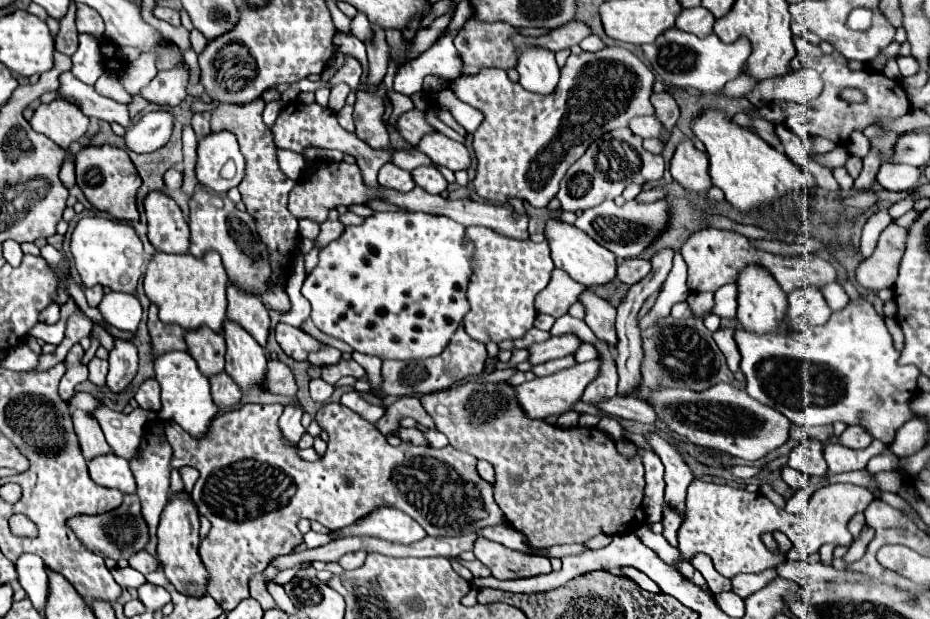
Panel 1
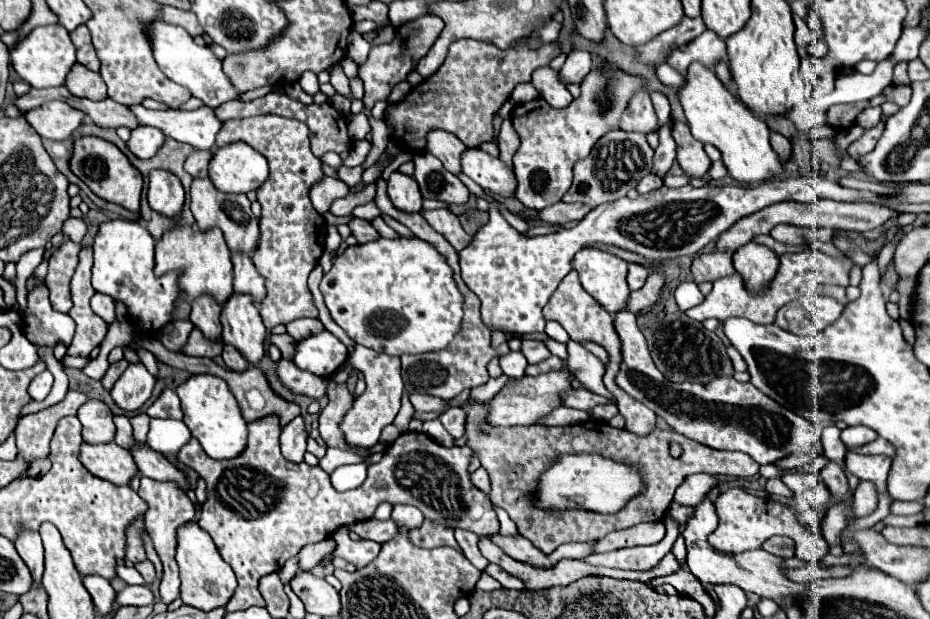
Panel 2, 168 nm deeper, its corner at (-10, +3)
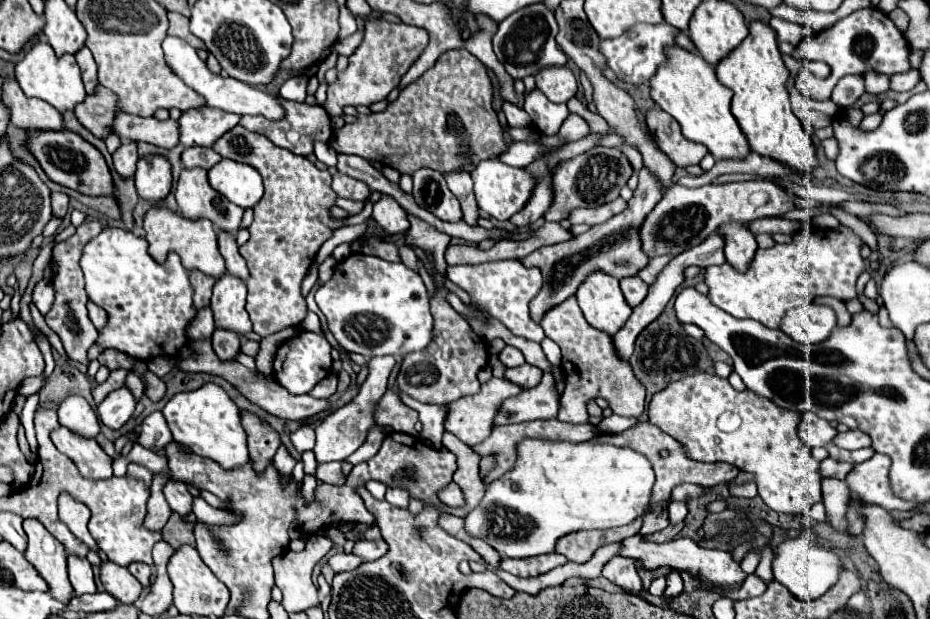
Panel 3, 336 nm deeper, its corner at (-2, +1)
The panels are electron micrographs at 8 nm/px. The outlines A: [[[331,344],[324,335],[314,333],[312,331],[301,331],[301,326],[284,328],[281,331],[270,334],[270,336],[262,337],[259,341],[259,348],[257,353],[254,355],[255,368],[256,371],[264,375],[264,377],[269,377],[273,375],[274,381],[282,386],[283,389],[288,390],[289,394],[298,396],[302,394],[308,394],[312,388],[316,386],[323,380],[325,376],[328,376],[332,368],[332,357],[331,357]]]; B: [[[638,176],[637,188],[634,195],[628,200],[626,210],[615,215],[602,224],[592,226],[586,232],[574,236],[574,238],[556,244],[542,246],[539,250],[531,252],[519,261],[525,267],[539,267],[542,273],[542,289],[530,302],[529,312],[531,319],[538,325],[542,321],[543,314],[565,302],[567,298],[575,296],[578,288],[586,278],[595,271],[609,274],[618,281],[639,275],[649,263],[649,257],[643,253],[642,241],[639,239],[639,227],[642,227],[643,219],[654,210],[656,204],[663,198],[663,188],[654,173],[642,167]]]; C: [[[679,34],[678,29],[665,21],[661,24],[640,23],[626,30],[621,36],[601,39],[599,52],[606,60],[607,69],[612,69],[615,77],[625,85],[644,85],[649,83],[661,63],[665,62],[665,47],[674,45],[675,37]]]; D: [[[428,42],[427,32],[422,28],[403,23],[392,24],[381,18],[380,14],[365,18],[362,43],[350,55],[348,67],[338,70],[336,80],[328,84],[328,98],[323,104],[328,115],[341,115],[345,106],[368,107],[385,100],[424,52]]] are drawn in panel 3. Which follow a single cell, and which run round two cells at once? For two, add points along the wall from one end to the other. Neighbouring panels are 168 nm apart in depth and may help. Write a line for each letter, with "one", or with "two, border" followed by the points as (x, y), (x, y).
A: two, border (300, 331), (286, 339), (275, 350), (272, 361), (272, 373)
B: one
C: one
D: one

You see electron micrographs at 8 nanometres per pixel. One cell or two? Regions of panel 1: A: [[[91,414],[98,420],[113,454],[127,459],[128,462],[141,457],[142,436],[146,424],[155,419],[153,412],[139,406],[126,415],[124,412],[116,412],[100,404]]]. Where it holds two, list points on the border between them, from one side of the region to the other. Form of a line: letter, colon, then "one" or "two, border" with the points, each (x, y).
A: one

